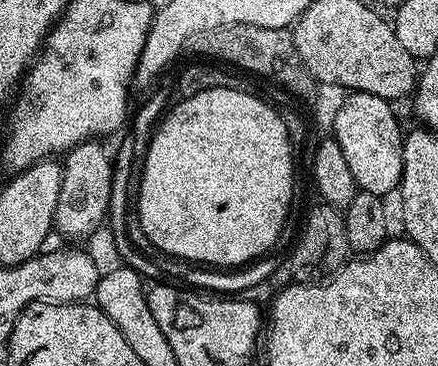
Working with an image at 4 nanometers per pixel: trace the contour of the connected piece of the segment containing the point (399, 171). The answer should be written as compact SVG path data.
M352 93L344 97L341 112L333 127L335 142L341 144L349 172L353 172L356 187L364 194L387 196L403 180L403 139L399 118L390 101L376 94Z

